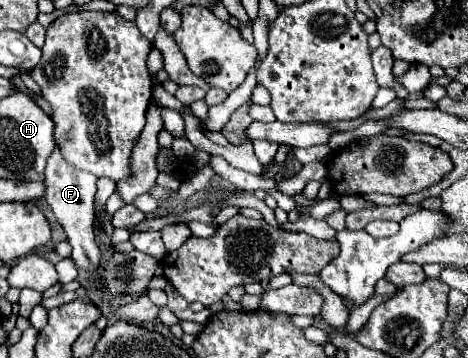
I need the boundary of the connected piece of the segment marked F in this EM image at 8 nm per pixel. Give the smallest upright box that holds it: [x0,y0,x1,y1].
[44,142,100,272]

